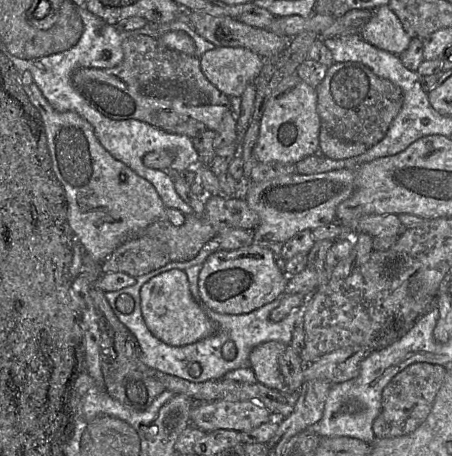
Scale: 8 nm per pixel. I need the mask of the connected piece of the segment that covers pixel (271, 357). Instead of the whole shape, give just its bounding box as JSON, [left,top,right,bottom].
[249,341,286,391]

